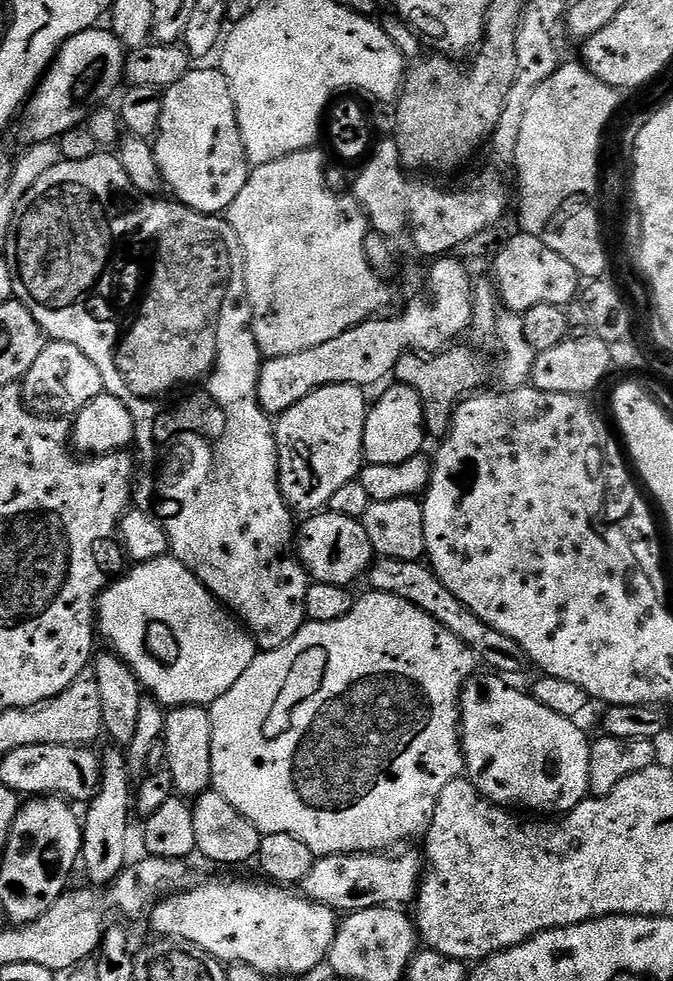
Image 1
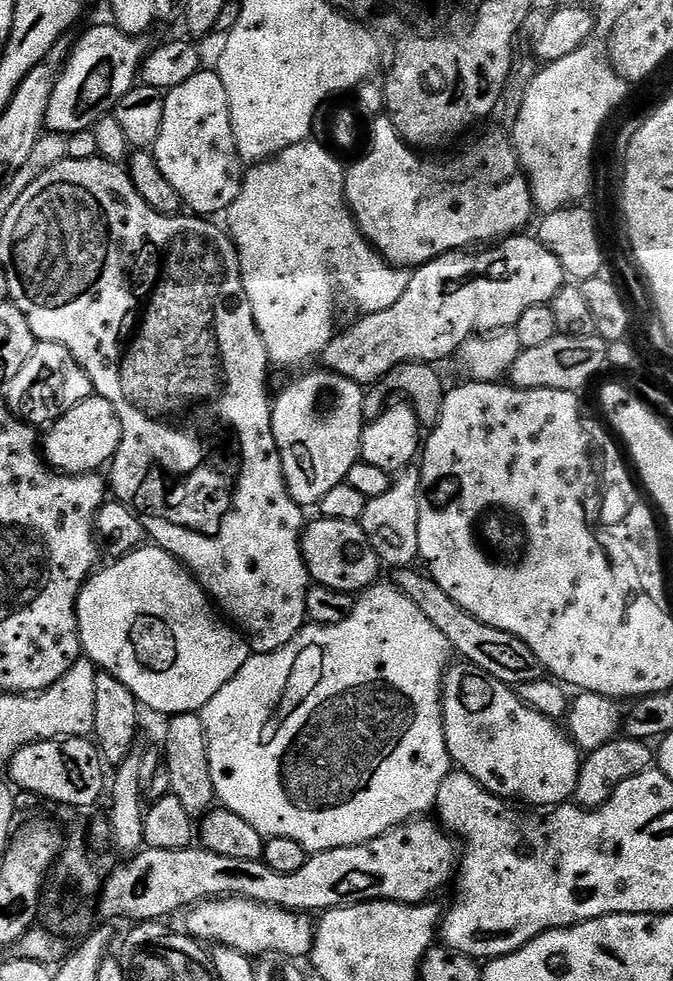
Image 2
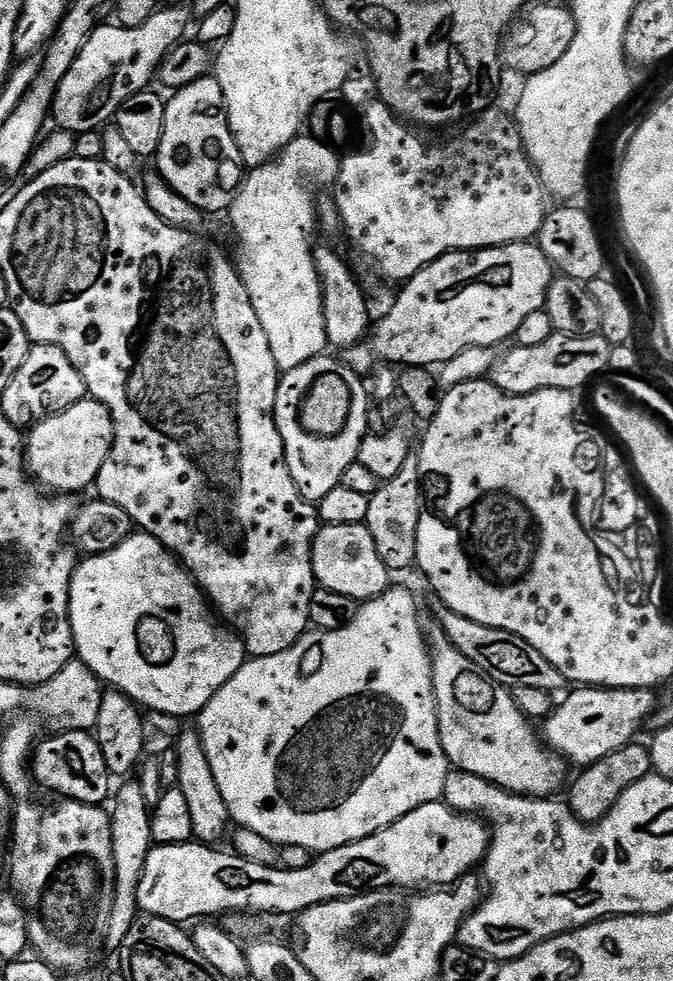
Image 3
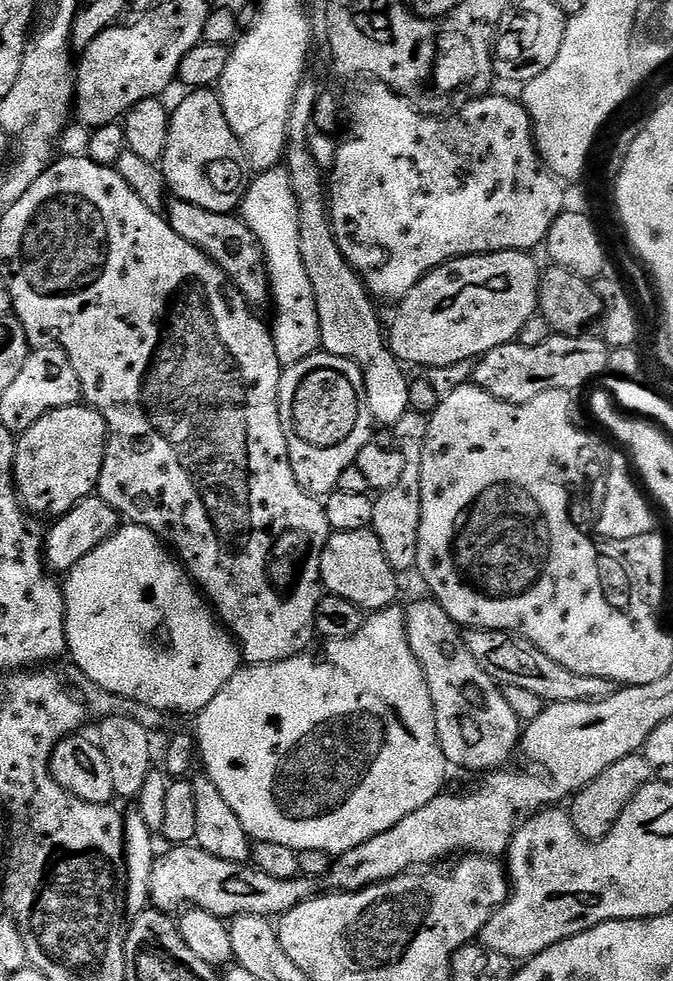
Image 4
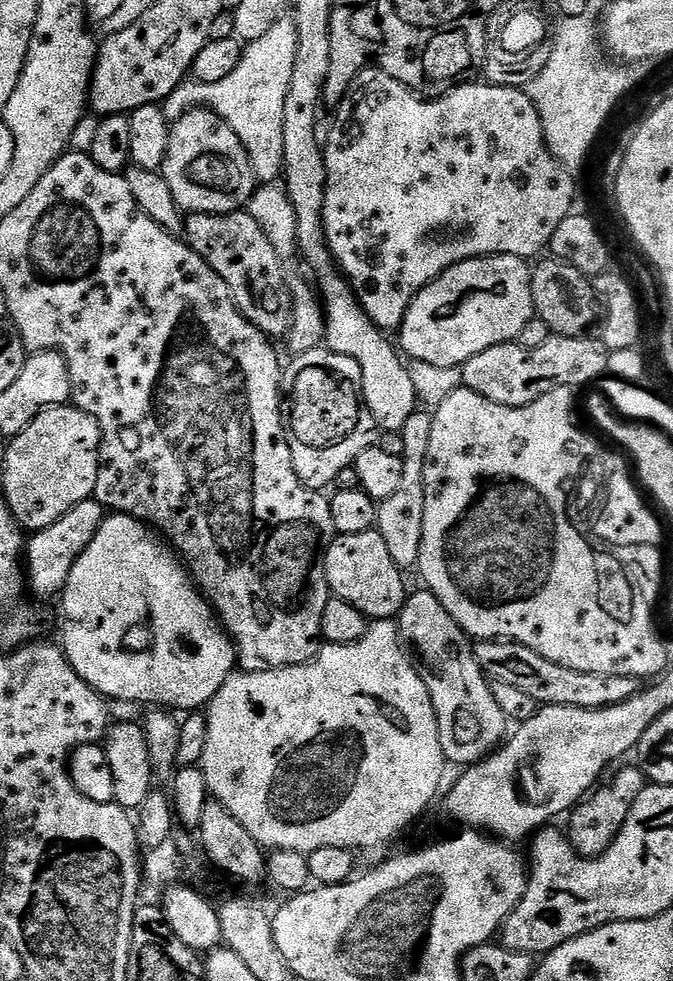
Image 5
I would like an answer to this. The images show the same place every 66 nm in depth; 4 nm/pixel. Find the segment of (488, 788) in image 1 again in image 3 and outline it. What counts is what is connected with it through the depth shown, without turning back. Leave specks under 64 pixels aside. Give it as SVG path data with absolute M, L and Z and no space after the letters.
M439 626L426 632L432 653L432 685L442 750L453 769L486 778L518 796L552 798L564 784L565 761L557 756L534 729L533 721L518 710L511 691L484 675L459 652Z

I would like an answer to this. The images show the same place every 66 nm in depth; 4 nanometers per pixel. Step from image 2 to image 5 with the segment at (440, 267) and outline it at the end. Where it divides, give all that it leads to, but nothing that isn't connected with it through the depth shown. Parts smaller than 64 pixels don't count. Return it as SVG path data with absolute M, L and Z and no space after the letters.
M502 254L501 256L475 256L469 260L458 262L454 266L450 266L438 278L431 280L412 299L404 315L404 321L402 321L398 329L398 335L400 335L398 348L409 361L428 362L436 367L460 368L470 358L474 358L474 354L482 354L482 350L490 350L490 346L513 343L522 334L526 322L530 322L532 319L534 319L534 309L532 307L532 268L530 267L529 261L525 257L511 256L510 254Z

